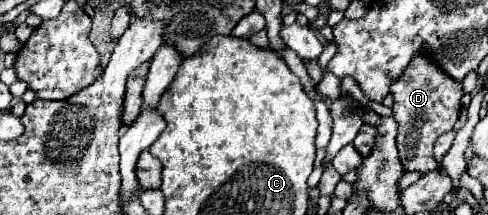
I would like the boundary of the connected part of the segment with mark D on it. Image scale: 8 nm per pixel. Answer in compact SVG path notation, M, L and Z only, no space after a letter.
M418 54L418 58L406 68L406 74L402 74L402 78L390 86L390 92L394 96L392 112L394 120L398 122L398 154L404 170L420 174L436 170L438 162L432 156L432 148L436 138L450 132L460 116L460 98L464 94L462 86L434 68L434 62L430 62L426 54Z

